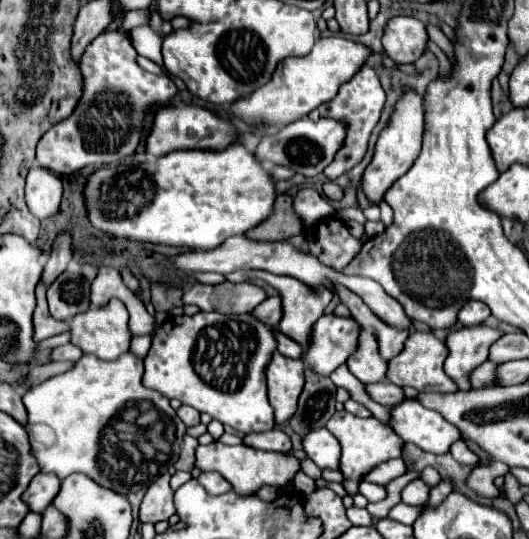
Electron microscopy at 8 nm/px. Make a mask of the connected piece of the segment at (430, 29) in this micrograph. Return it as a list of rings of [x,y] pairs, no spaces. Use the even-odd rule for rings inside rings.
[[[426,24],[427,32],[430,40],[432,40],[449,58],[450,62],[454,63],[454,52],[451,41],[446,35],[437,27]]]

